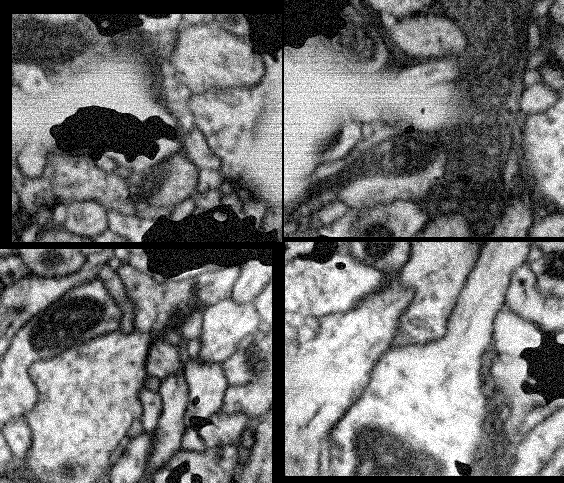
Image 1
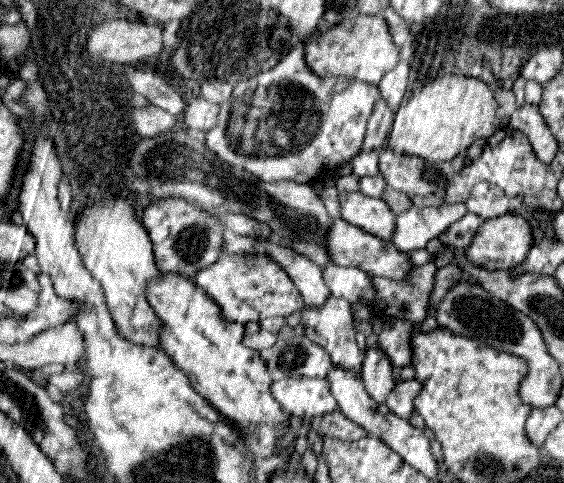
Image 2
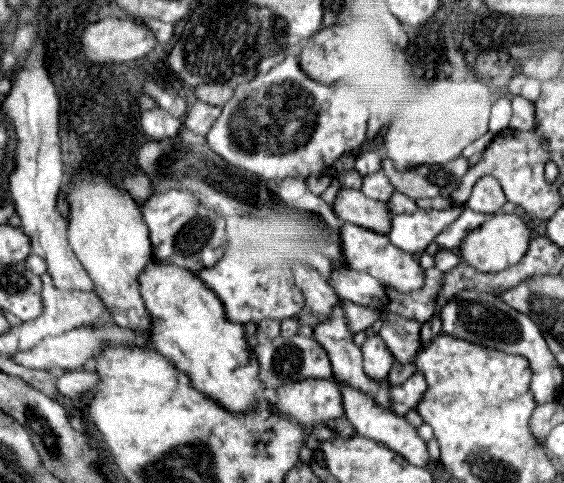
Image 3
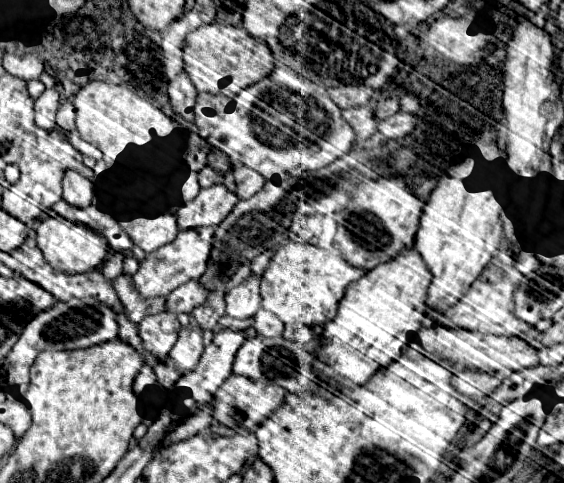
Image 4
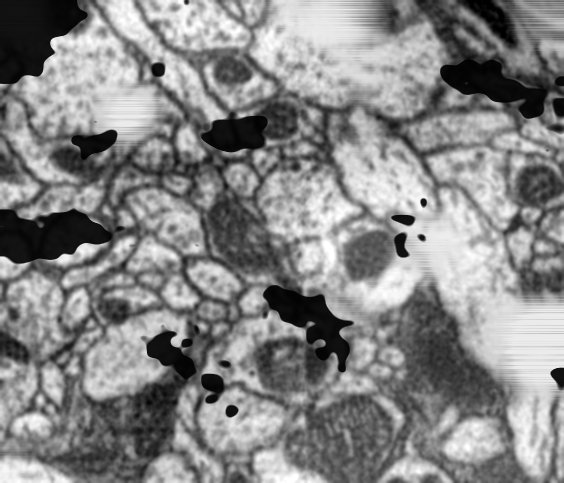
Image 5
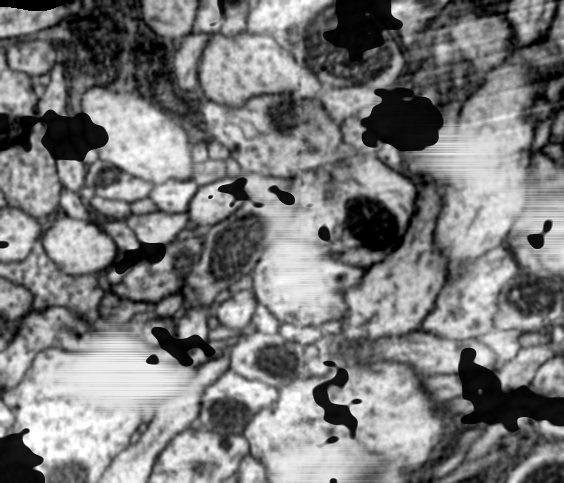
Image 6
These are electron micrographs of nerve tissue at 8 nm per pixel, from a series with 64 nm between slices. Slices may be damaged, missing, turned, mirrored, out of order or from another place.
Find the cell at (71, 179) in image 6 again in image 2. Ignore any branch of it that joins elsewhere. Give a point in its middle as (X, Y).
(487, 201)

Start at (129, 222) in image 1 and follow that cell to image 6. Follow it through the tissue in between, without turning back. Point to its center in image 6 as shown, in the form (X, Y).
(153, 230)

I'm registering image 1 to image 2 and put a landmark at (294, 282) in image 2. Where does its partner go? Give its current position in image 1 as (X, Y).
(258, 289)

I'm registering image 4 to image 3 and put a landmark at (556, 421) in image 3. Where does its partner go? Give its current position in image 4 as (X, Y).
(7, 421)

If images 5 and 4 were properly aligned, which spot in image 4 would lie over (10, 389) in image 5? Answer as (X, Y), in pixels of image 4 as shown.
(6, 99)

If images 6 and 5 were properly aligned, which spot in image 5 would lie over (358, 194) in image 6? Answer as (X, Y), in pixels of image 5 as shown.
(360, 288)

